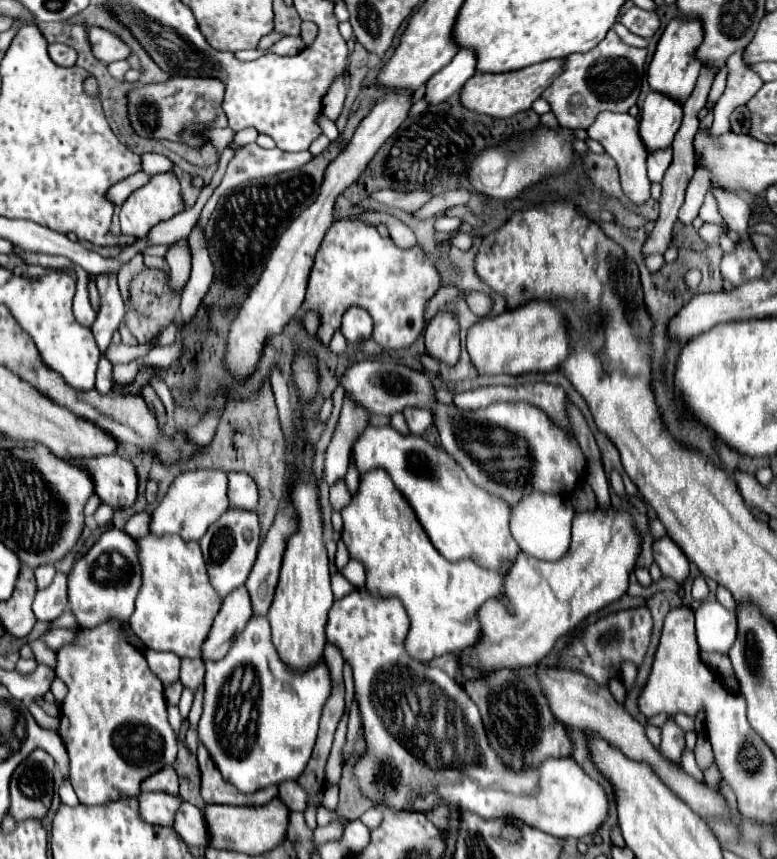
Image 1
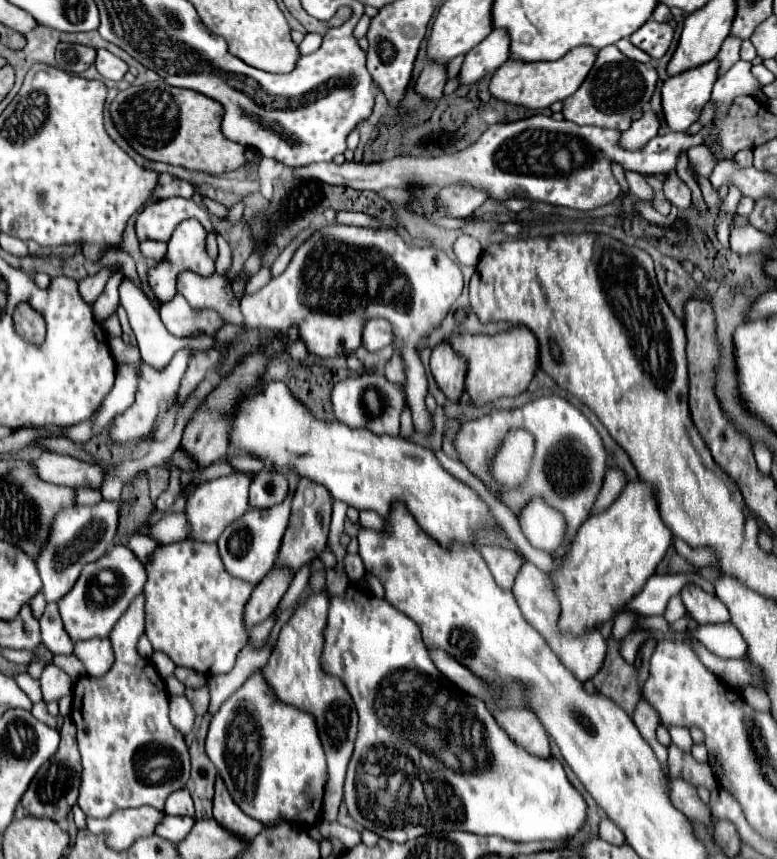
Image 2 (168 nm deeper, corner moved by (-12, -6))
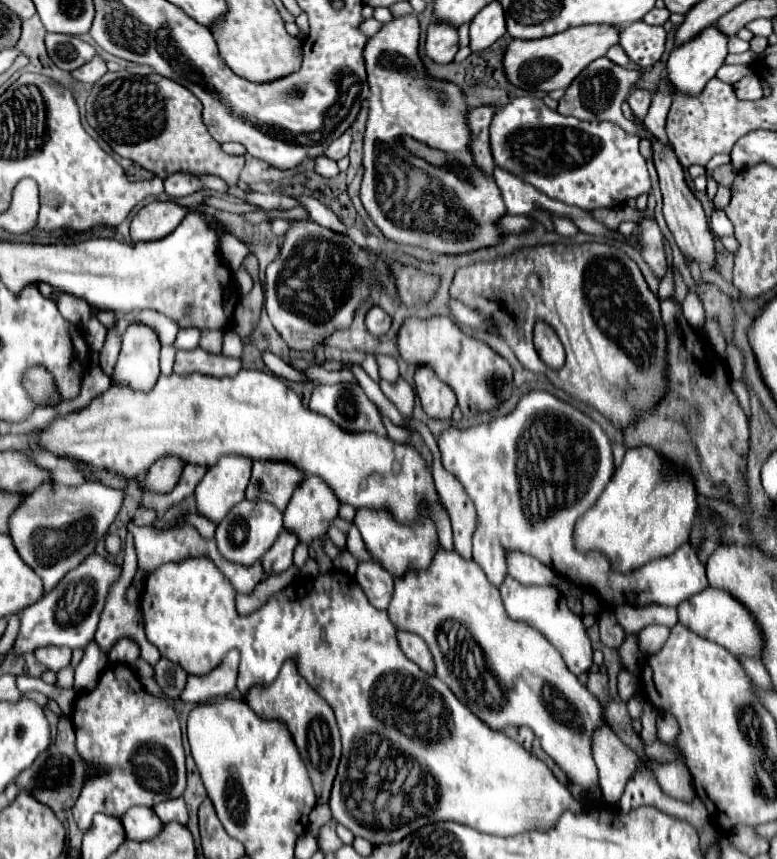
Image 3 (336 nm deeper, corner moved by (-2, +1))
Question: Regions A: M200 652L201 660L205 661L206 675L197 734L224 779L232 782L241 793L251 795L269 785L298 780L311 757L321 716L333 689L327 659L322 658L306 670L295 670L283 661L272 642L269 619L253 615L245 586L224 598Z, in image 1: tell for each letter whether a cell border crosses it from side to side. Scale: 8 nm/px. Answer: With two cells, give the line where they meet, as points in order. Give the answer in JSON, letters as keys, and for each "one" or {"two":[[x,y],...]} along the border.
{"A":{"two":[[253,615],[221,658],[205,661]]}}

